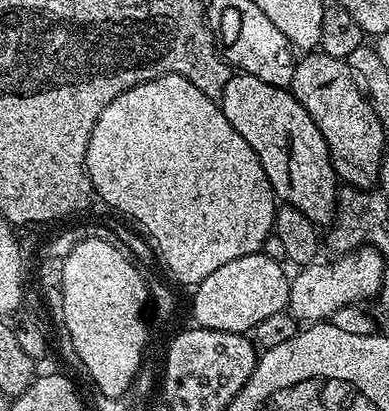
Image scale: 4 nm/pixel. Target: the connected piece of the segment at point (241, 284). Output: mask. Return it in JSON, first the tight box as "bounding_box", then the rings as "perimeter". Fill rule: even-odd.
{"bounding_box":[193,253,291,333],"perimeter":[[[261,253],[236,257],[236,261],[220,265],[216,273],[208,273],[208,277],[204,277],[204,281],[193,288],[193,322],[213,331],[249,333],[253,327],[260,325],[260,321],[287,310],[291,276],[286,275],[284,268],[282,263],[272,261],[272,257]]]}

